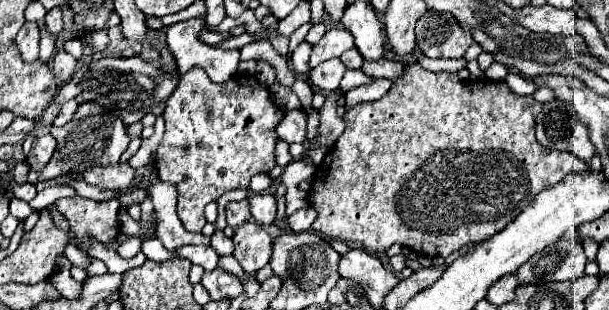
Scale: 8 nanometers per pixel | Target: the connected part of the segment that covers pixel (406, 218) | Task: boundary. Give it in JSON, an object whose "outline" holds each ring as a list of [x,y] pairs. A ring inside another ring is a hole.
{"outline":[[[419,63],[411,65],[403,77],[399,77],[393,87],[379,99],[379,101],[369,101],[369,103],[359,103],[353,109],[347,109],[343,115],[345,119],[345,131],[337,139],[337,143],[331,147],[323,163],[317,167],[317,173],[311,179],[311,191],[309,191],[309,205],[317,211],[317,219],[311,225],[311,231],[325,235],[325,237],[335,237],[341,241],[351,241],[351,243],[361,243],[365,251],[371,253],[383,253],[391,245],[399,243],[401,247],[413,249],[417,253],[425,253],[429,257],[447,257],[449,253],[457,251],[459,247],[471,243],[485,241],[487,237],[499,233],[505,229],[529,203],[529,199],[535,199],[543,189],[563,181],[569,173],[583,173],[589,165],[585,161],[575,159],[573,153],[567,151],[551,151],[539,145],[535,139],[535,115],[541,111],[541,103],[533,101],[533,97],[519,97],[509,91],[505,83],[495,83],[487,77],[479,79],[459,79],[457,73],[433,73],[423,69]]]}

